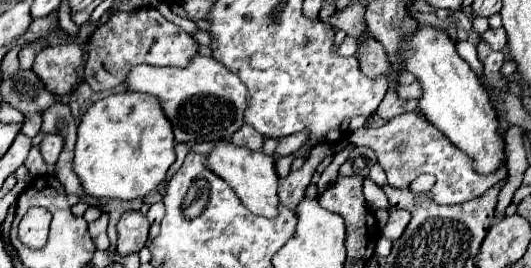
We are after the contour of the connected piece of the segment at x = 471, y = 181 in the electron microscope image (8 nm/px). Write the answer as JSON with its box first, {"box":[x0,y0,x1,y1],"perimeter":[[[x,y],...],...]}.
{"box":[348,109,508,205],"perimeter":[[[420,109],[398,115],[380,129],[360,127],[356,131],[348,131],[348,141],[374,149],[378,163],[388,175],[388,185],[394,185],[398,189],[406,189],[422,173],[432,173],[436,177],[436,185],[428,195],[434,197],[434,201],[440,205],[456,205],[476,199],[508,175],[504,163],[488,175],[476,173],[474,159],[456,145],[452,145],[446,135],[442,135],[432,123],[428,123],[426,117],[420,113]]]}

